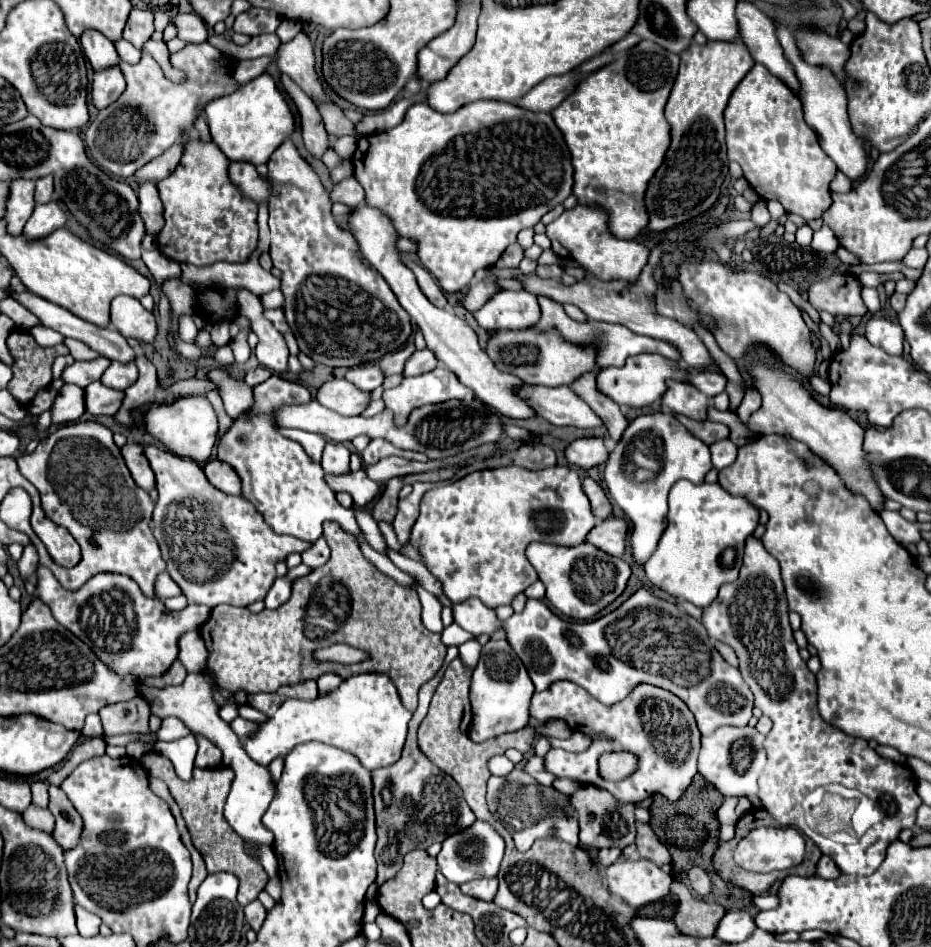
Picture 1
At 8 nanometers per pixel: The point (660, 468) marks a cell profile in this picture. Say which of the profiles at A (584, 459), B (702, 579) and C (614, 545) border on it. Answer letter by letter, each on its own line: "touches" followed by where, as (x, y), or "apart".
A: touches (607, 458)
B: touches (668, 511)
C: touches (630, 527)

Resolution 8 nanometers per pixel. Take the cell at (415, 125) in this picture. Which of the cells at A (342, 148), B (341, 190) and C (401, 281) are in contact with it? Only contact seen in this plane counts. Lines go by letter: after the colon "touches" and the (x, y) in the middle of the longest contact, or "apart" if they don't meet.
A: touches (355, 150)
B: touches (361, 186)
C: touches (385, 216)

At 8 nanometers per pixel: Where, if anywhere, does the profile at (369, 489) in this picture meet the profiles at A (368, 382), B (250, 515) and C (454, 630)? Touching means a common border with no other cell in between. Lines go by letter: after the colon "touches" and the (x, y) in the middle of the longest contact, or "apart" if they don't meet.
A: apart
B: apart
C: apart

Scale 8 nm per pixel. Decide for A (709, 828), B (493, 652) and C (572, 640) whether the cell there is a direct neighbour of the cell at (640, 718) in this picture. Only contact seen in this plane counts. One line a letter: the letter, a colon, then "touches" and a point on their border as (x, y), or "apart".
A: touches (680, 796)
B: touches (530, 704)
C: touches (627, 695)

